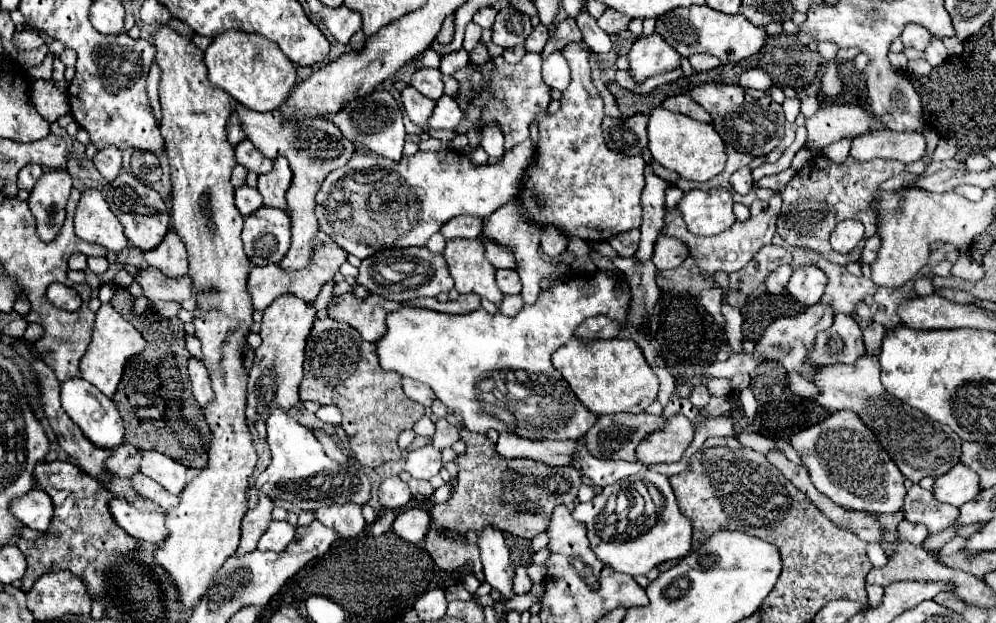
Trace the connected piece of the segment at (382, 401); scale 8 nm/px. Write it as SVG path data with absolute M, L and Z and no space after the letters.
M330 317L316 321L308 335L300 399L312 399L320 405L336 405L342 413L342 427L348 433L354 459L362 467L372 469L402 457L396 443L398 435L404 429L412 429L424 415L424 407L404 395L402 377L378 367L374 343L366 343L350 325Z

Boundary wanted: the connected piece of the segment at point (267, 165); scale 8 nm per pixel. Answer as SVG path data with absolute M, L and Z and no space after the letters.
M244 139L242 143L236 145L236 161L238 161L238 165L246 167L248 171L254 171L256 175L272 171L272 161L268 157L264 157L248 139Z

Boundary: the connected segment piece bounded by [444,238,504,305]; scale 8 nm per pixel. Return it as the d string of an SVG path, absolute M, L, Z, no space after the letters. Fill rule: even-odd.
M456 238L448 241L444 257L460 295L476 293L496 305L502 303L504 295L494 279L496 269L484 257L484 249L478 239Z

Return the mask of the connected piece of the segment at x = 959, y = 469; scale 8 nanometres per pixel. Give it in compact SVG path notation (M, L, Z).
M962 463L952 467L946 475L936 477L932 485L934 499L954 507L962 507L964 503L974 499L978 491L980 491L978 475Z

